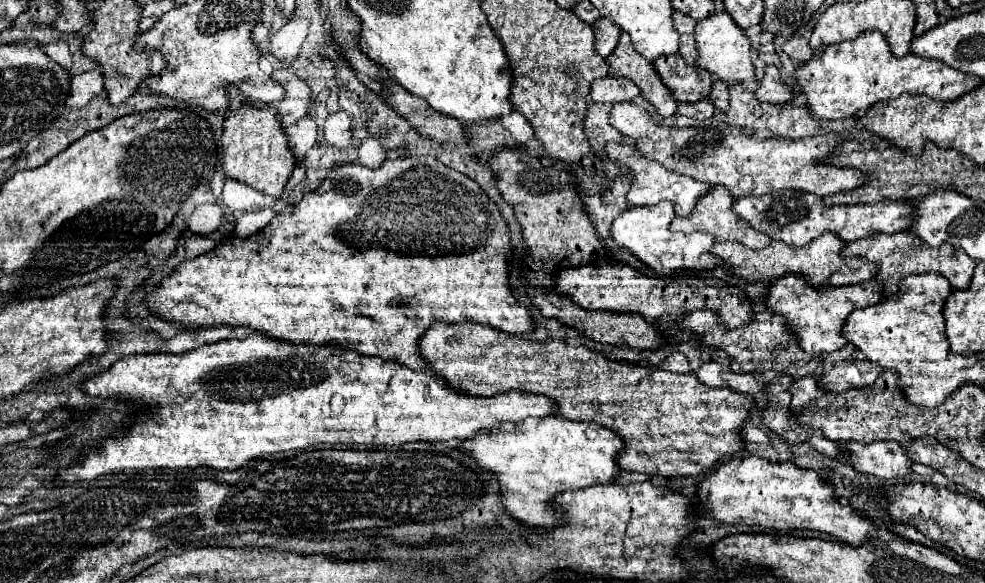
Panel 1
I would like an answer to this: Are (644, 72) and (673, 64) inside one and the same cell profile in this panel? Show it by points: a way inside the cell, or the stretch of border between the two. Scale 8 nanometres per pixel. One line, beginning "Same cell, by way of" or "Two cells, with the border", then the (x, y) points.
Two cells, with the border (652, 62), (662, 83), (666, 84), (666, 87), (668, 87), (670, 93), (672, 93), (674, 99), (679, 104)

